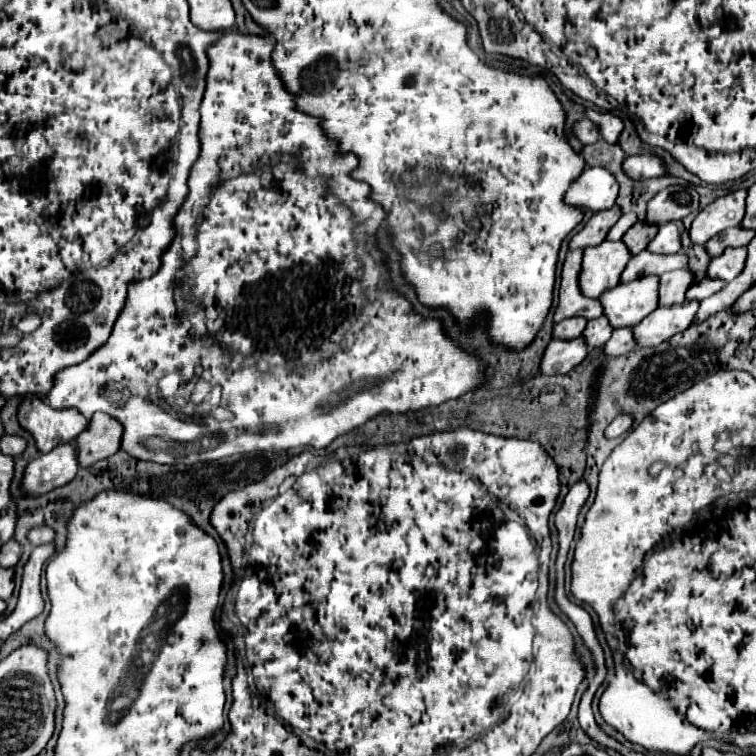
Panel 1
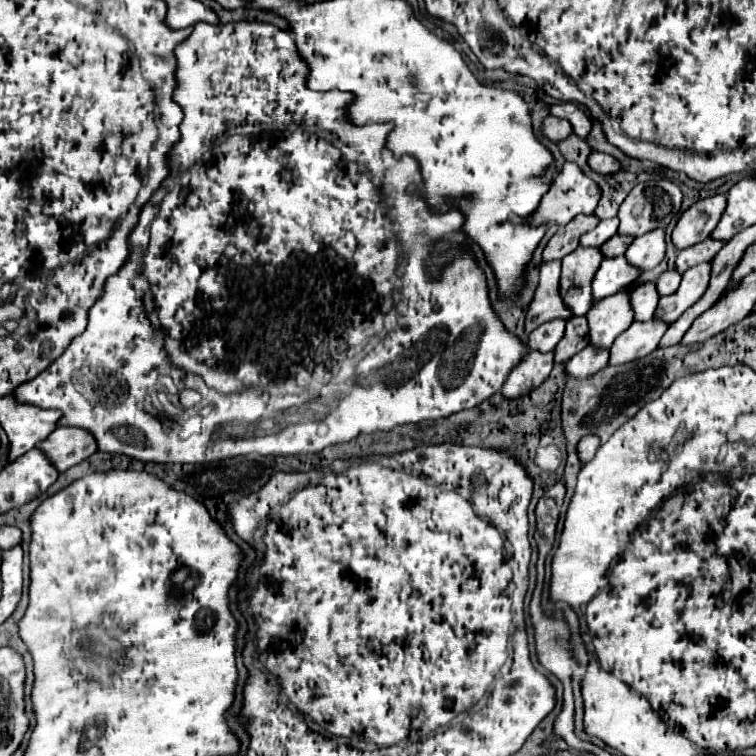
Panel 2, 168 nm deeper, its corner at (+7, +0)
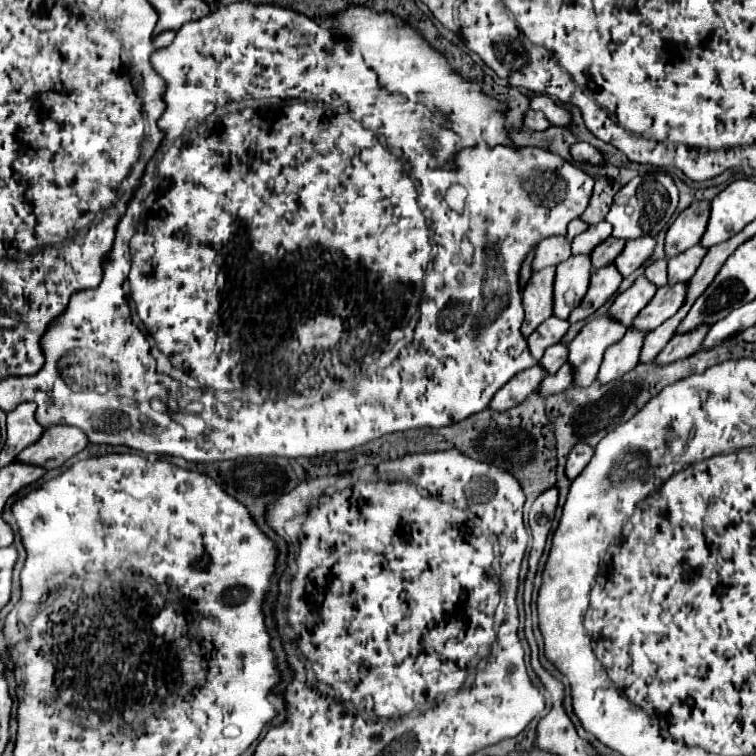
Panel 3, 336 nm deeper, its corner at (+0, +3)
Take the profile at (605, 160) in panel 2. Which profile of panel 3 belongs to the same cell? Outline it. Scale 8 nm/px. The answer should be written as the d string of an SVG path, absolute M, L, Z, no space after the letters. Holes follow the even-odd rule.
M577 142L577 146L573 146L573 160L575 162L589 162L589 164L595 164L595 166L605 164L603 154L595 146L585 144L585 142Z

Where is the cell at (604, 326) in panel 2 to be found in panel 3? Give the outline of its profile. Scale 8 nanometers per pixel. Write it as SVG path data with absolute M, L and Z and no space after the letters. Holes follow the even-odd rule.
M603 314L583 326L569 344L569 362L575 370L573 386L589 386L597 378L605 350L619 342L625 332L627 328L609 314Z

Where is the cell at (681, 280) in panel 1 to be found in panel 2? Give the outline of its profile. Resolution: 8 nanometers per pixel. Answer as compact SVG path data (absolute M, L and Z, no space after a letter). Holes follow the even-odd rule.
M640 283L630 291L630 307L634 309L634 321L650 321L658 307L658 291L654 283Z

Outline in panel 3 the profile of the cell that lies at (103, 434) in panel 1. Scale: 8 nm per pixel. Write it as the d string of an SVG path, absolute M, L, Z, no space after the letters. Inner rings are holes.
M51 426L45 430L41 440L27 446L17 460L43 466L47 470L55 470L75 454L85 450L87 444L89 438L83 430L69 426Z

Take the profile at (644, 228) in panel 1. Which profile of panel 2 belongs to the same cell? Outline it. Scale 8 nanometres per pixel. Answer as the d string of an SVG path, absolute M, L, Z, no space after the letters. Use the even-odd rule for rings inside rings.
M614 235L610 241L606 241L606 245L602 245L604 257L618 257L624 255L624 251L628 249L628 245L632 243L632 237L624 237L624 235Z

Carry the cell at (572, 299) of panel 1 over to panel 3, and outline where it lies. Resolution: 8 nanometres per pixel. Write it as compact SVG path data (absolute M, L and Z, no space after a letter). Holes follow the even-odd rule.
M543 268L533 272L531 280L523 290L523 306L525 306L525 320L521 332L529 336L543 320L553 316L553 282L555 282L555 268Z

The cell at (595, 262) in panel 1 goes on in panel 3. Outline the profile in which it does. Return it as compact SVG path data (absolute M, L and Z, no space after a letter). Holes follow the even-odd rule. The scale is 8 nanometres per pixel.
M577 254L557 266L555 276L555 316L569 318L569 314L583 302L591 278L591 256Z

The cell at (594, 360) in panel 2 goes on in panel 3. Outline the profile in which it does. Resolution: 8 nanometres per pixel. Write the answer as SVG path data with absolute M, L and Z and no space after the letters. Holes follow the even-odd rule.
M567 362L565 366L561 366L561 370L557 370L549 378L545 378L545 382L541 382L539 392L541 392L541 396L551 396L551 394L557 394L571 386L573 386L573 370L571 370L571 364Z

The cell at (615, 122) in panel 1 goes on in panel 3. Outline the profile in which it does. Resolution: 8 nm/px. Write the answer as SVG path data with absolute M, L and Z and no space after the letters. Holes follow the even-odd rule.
M545 94L533 96L531 108L533 108L533 110L541 110L553 126L565 126L565 128L571 126L571 120L573 120L571 112L569 112L567 108L555 104L555 102L553 102L549 96L545 96Z

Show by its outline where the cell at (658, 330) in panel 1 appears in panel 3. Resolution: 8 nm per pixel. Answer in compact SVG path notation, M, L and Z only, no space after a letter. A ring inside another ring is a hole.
M629 328L625 338L621 338L617 344L609 346L609 350L605 352L603 364L599 368L597 380L599 382L617 380L617 378L621 378L621 374L625 374L625 370L631 370L633 366L637 366L647 334L649 334L647 330Z

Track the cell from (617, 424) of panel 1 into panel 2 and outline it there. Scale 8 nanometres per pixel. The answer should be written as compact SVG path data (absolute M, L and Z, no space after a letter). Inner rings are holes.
M594 435L582 437L580 443L578 443L578 447L576 447L576 449L578 449L578 459L580 459L580 463L588 463L588 461L594 457L598 445L600 445L598 437L594 437Z

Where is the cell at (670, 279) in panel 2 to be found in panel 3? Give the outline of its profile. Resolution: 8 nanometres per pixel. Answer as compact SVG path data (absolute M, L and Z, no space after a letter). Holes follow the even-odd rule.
M655 260L647 266L645 276L655 282L655 286L665 286L667 284L667 262L665 260Z

